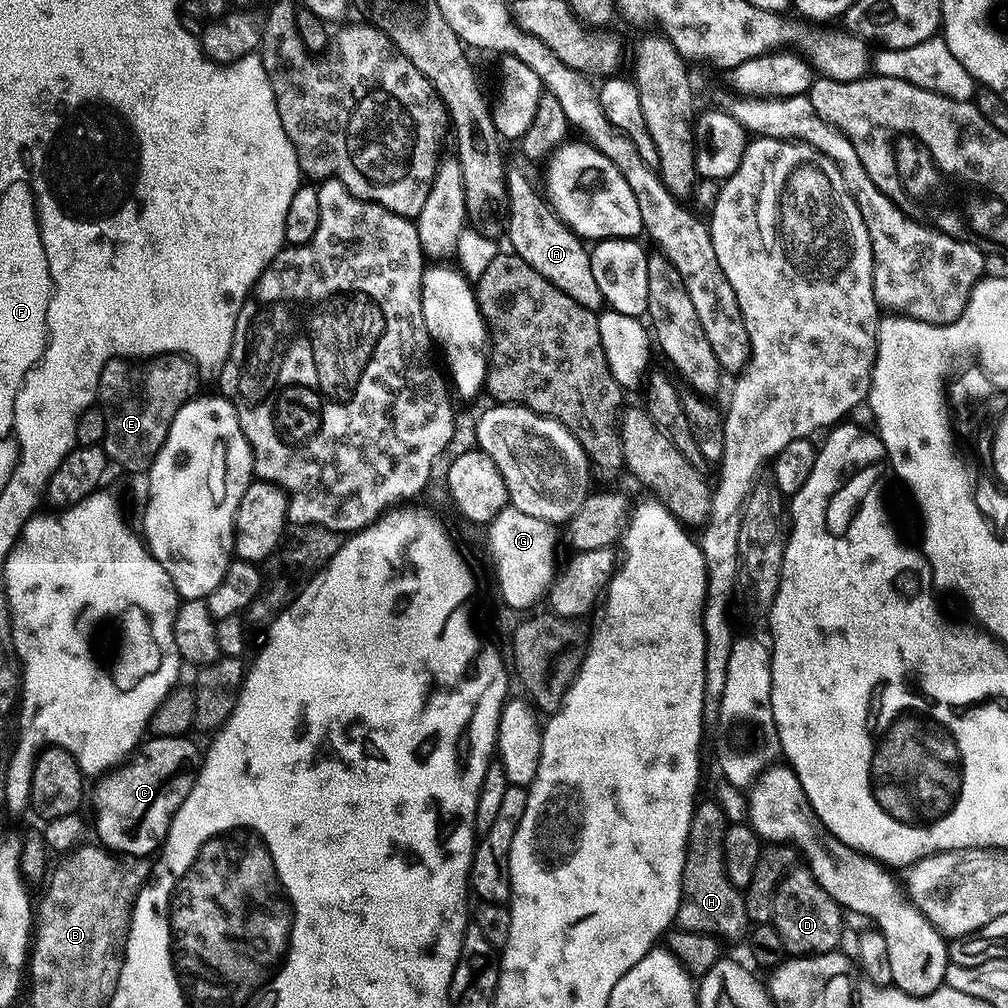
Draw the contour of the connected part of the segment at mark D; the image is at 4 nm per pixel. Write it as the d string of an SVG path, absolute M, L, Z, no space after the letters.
M796 866L781 878L776 887L770 923L777 930L785 953L793 957L811 956L818 952L834 952L841 947L840 915L840 905L826 894L826 890L822 890L822 886L818 886L807 867Z

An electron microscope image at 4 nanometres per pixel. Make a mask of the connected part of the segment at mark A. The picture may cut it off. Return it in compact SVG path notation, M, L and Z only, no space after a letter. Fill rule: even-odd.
M514 166L508 168L506 240L512 243L509 244L511 251L534 266L534 270L538 270L542 278L558 286L562 294L570 294L570 298L574 298L578 306L603 309L605 302L602 290L598 290L598 282L594 282L594 270L590 270L592 254L589 245L560 221L560 217L542 195L541 189L537 185L536 188L528 181L526 173L519 172Z

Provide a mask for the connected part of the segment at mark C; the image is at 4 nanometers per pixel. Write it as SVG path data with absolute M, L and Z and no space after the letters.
M152 736L145 739L136 751L122 764L104 773L95 781L96 793L91 793L90 804L96 807L96 832L103 847L126 856L151 857L168 837L168 827L172 825L172 815L180 809L182 802L190 794L200 772L202 748L183 736Z

